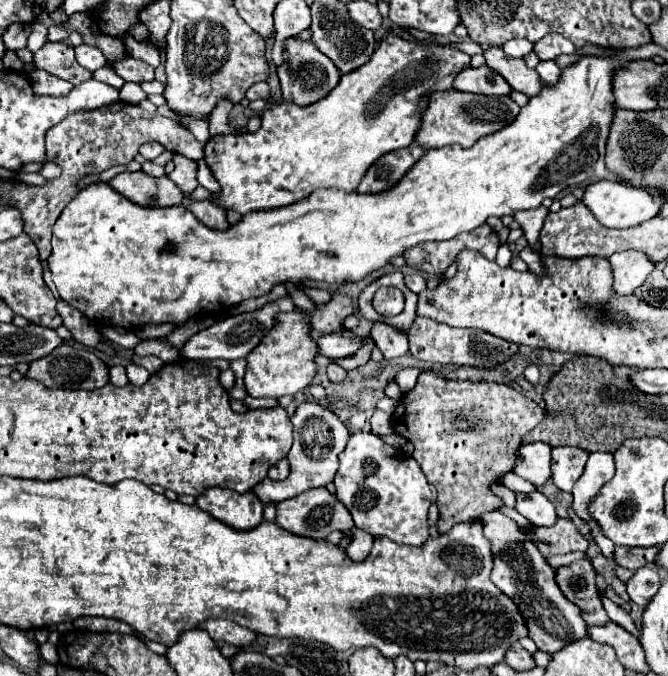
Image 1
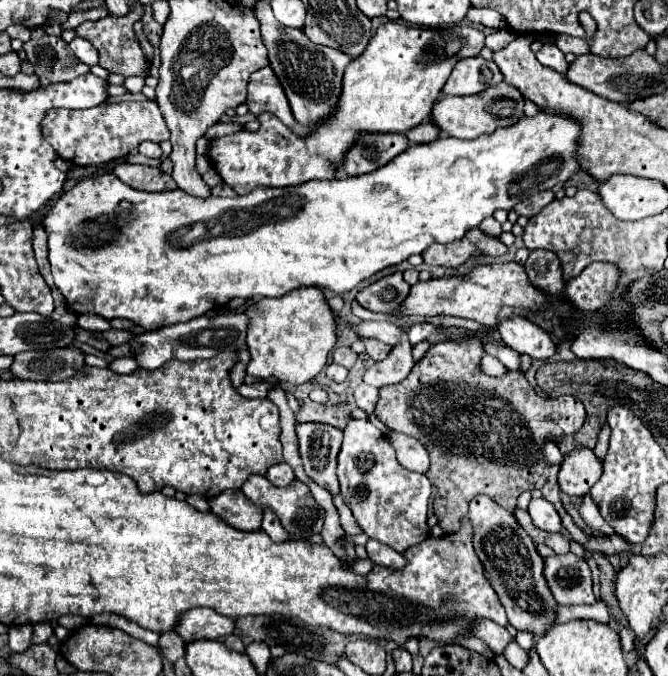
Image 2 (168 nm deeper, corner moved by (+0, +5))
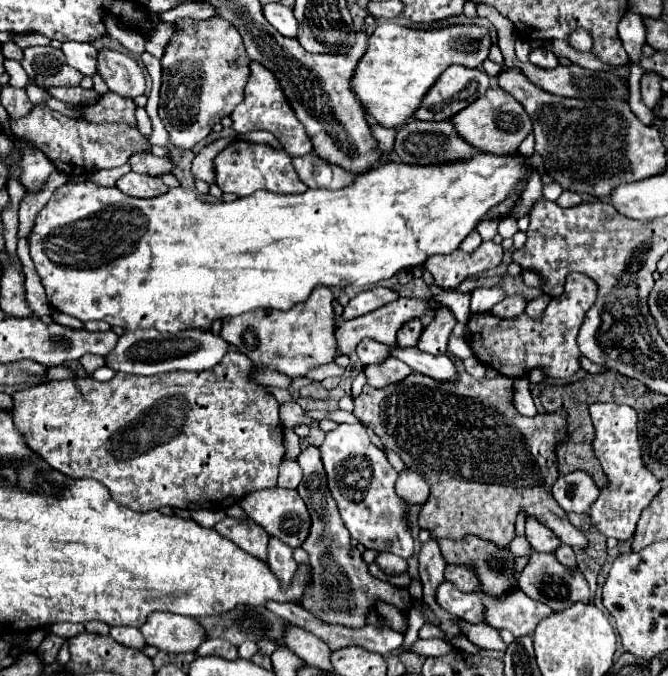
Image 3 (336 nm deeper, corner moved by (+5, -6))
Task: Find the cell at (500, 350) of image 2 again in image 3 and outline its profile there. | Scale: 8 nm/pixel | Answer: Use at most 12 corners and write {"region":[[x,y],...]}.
{"region":[[449,335],[447,351],[459,359],[473,355],[465,339]]}

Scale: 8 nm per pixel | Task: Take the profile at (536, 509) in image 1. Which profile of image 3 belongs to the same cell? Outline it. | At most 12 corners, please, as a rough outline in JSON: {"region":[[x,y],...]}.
{"region":[[527,519],[525,537],[535,551],[553,553],[559,537],[537,519]]}

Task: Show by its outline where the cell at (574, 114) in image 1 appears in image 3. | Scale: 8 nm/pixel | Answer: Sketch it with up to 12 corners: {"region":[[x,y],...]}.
{"region":[[387,163],[207,203],[57,187],[49,303],[179,333],[371,287],[529,177]]}

